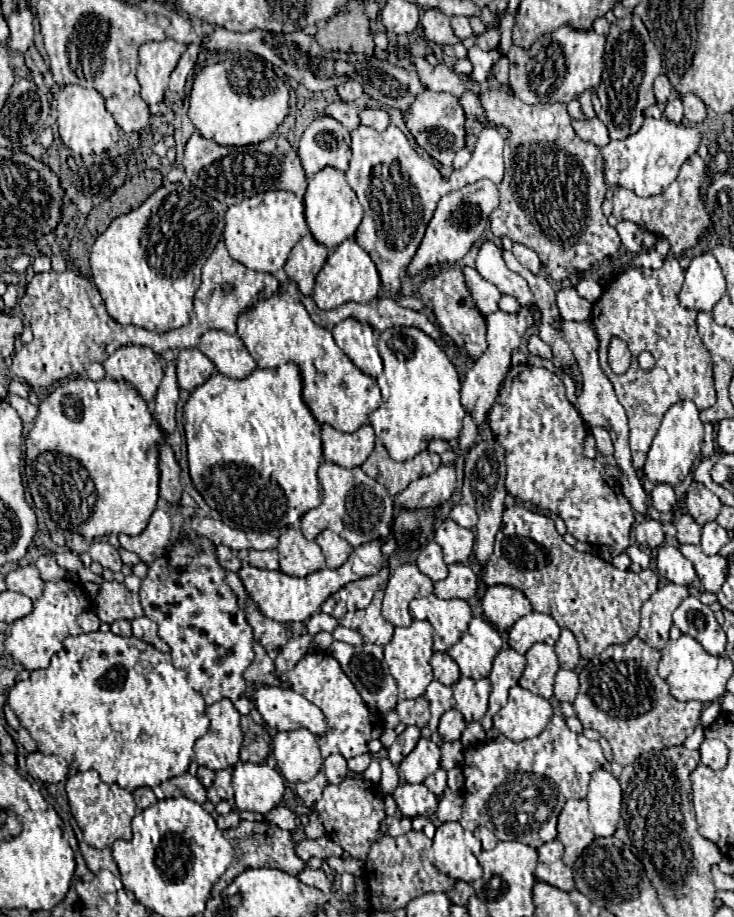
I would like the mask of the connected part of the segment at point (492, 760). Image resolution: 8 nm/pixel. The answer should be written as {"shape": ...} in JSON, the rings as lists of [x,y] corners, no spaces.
{"shape":[[[552,716],[548,726],[530,740],[512,742],[506,736],[498,736],[496,740],[484,742],[480,746],[468,748],[464,752],[462,772],[464,772],[464,806],[462,818],[458,820],[466,830],[474,830],[478,826],[490,828],[498,840],[504,842],[522,842],[532,848],[540,848],[542,844],[556,838],[556,820],[568,798],[586,798],[590,774],[606,764],[602,756],[602,748],[596,740],[588,740],[584,734],[572,732],[562,716]]]}

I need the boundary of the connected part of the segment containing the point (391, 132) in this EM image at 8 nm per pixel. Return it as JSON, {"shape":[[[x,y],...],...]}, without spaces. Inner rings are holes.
{"shape":[[[358,126],[352,132],[350,148],[352,160],[346,180],[364,206],[356,242],[374,260],[382,286],[396,296],[400,292],[400,278],[406,274],[406,268],[424,238],[424,230],[438,200],[450,192],[450,184],[432,162],[418,156],[404,132],[396,126],[388,126],[384,132]]]}

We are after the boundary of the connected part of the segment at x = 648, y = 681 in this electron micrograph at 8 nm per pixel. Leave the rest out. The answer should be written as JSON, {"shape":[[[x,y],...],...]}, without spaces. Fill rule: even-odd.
{"shape":[[[632,636],[624,644],[608,646],[602,654],[592,658],[578,674],[580,690],[574,700],[576,716],[582,722],[582,726],[598,730],[600,736],[604,736],[608,740],[608,744],[612,746],[614,762],[618,762],[620,766],[632,764],[644,752],[660,750],[660,748],[668,748],[668,746],[680,746],[694,732],[696,724],[700,722],[702,702],[692,700],[692,702],[680,704],[678,700],[672,700],[672,696],[668,692],[668,684],[656,672],[658,660],[660,660],[660,652],[656,648],[650,648],[638,636]]]}

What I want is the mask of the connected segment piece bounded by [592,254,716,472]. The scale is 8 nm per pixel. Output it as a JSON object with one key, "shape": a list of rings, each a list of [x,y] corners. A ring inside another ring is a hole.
{"shape":[[[668,254],[662,268],[630,268],[612,278],[606,284],[600,300],[592,308],[592,324],[600,340],[600,366],[612,380],[618,402],[624,406],[630,426],[630,450],[634,470],[642,470],[648,448],[658,432],[664,412],[678,400],[692,400],[698,410],[706,410],[716,402],[716,390],[712,380],[712,360],[704,348],[696,330],[696,312],[686,310],[678,304],[678,292],[684,284],[684,270],[678,260]],[[618,336],[626,340],[632,352],[632,366],[626,374],[618,376],[610,370],[606,360],[608,340]],[[648,350],[656,366],[644,372],[638,366],[638,354]]]}

